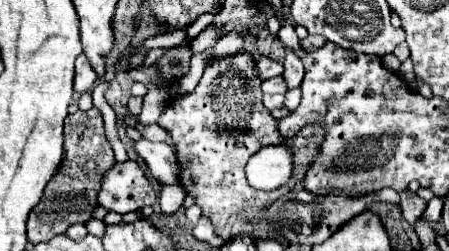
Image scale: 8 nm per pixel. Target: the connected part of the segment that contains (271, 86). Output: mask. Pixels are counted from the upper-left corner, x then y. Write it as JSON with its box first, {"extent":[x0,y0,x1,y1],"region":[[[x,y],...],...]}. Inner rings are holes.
{"extent":[262,76,288,94],"region":[[[276,76],[276,78],[262,82],[264,94],[286,94],[286,90],[288,90],[288,86],[286,86],[286,80],[282,76]]]}

